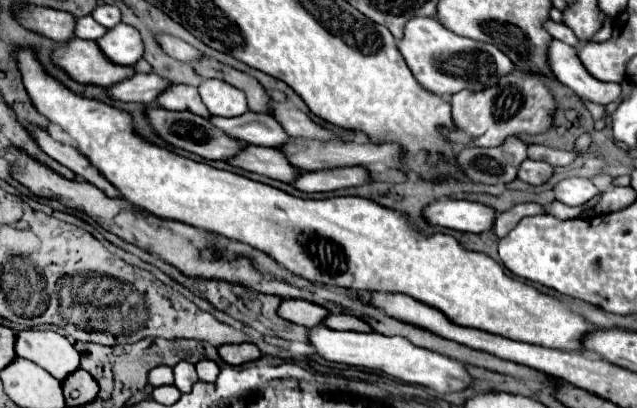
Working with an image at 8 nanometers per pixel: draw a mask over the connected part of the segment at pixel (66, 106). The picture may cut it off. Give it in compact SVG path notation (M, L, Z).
M29 50L21 54L21 74L23 74L25 88L29 90L29 96L33 98L33 106L37 106L37 110L49 122L61 126L77 142L79 150L95 166L99 166L101 174L117 190L121 190L125 200L133 202L141 210L155 214L157 218L183 222L207 232L221 234L237 242L245 242L269 254L289 272L299 274L311 282L319 282L325 286L341 286L341 288L349 288L357 292L369 290L369 292L385 292L385 294L407 294L419 302L425 302L427 306L441 310L453 324L485 330L485 332L505 336L511 340L537 344L545 348L583 352L583 338L595 330L595 326L589 320L585 320L581 314L567 308L563 302L535 290L533 286L527 286L523 282L509 278L501 270L503 266L497 264L491 256L481 254L481 252L467 252L459 242L453 240L453 236L447 236L447 234L435 234L435 236L425 238L421 232L417 232L411 226L405 214L393 214L393 210L385 210L383 206L373 206L373 202L357 198L357 196L327 198L327 200L295 198L273 186L253 182L245 176L217 170L209 164L201 164L185 156L171 154L169 150L159 148L139 138L133 132L131 116L127 112L115 110L97 100L75 96L61 82L47 76L37 56L29 54Z

